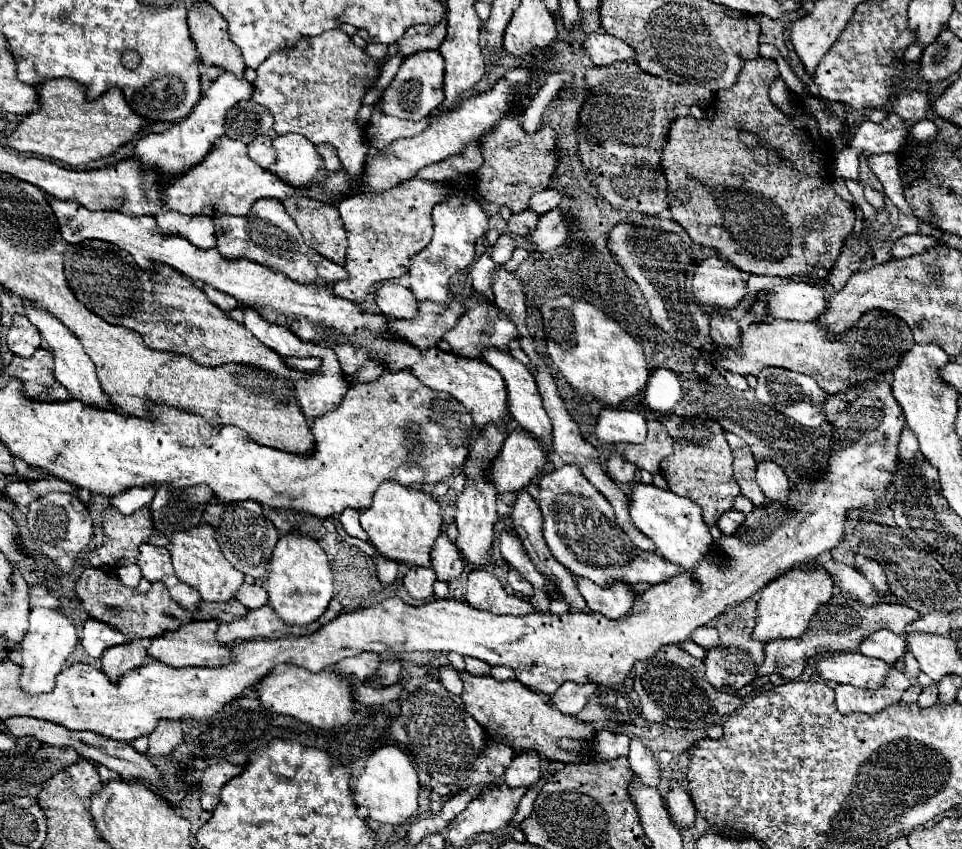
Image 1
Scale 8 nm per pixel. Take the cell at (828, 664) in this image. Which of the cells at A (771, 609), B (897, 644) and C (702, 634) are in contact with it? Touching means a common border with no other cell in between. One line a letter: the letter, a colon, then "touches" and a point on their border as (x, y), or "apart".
A: apart
B: touches (874, 658)
C: apart

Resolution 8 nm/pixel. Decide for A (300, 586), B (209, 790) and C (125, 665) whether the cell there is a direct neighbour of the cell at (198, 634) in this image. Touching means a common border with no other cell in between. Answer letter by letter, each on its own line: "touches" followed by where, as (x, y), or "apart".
A: apart
B: apart
C: touches (148, 648)

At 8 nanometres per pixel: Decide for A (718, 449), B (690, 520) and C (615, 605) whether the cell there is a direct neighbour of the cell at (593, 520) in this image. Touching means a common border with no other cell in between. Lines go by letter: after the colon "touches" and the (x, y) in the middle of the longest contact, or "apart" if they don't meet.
A: apart
B: touches (668, 559)
C: touches (604, 586)

